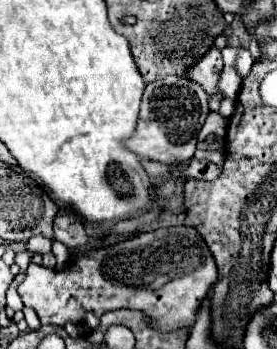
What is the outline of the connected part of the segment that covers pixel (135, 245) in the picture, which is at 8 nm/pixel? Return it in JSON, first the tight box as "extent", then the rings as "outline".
{"extent":[17,227,217,331],"outline":[[[161,227],[151,233],[141,233],[137,237],[125,239],[115,245],[99,247],[89,253],[75,257],[63,271],[47,269],[43,265],[29,263],[27,275],[23,285],[17,287],[21,301],[25,307],[31,307],[43,325],[57,325],[65,327],[67,323],[83,323],[85,313],[91,311],[101,317],[107,311],[117,309],[137,309],[143,313],[149,323],[159,331],[177,331],[189,329],[195,323],[197,309],[205,299],[207,291],[217,281],[217,267],[215,259],[205,245],[203,237],[193,227]]]}

